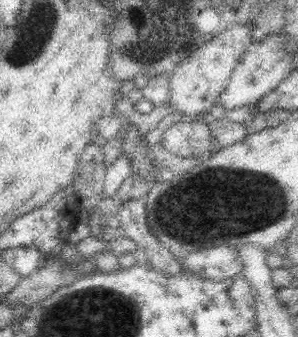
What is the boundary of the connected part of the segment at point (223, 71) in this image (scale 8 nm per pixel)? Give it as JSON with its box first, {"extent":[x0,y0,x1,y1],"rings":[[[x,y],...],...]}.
{"extent":[168,25,254,118],"rings":[[[234,25],[230,29],[208,43],[196,47],[190,57],[176,65],[170,82],[170,100],[168,105],[174,113],[182,114],[188,118],[206,118],[209,112],[219,102],[220,95],[224,93],[226,84],[230,80],[234,69],[240,64],[243,54],[254,42],[253,25]]]}

